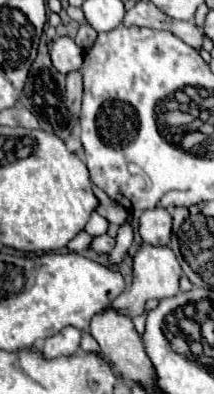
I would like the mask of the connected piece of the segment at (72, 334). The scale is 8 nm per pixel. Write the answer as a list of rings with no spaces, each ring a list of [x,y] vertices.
[[[68,326],[62,332],[44,340],[42,356],[50,360],[50,358],[58,358],[58,356],[78,354],[80,352],[80,338],[82,338],[82,334],[76,328]]]

